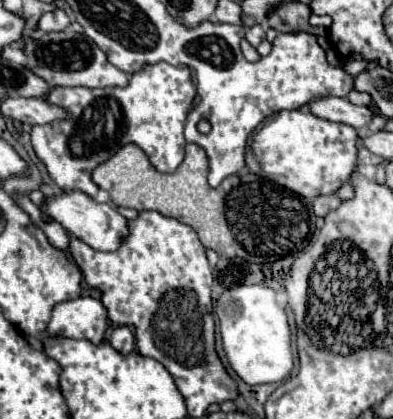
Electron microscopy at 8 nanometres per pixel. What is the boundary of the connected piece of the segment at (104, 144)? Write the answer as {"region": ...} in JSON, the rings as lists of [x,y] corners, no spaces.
{"region":[[[169,63],[145,65],[141,71],[131,73],[129,85],[125,87],[55,87],[47,101],[65,109],[69,117],[49,125],[33,125],[31,145],[35,155],[43,161],[49,177],[63,191],[79,189],[95,197],[99,187],[91,181],[93,169],[113,157],[127,143],[139,145],[151,165],[161,173],[173,173],[181,165],[185,157],[183,125],[193,97],[195,83],[191,71]]]}

